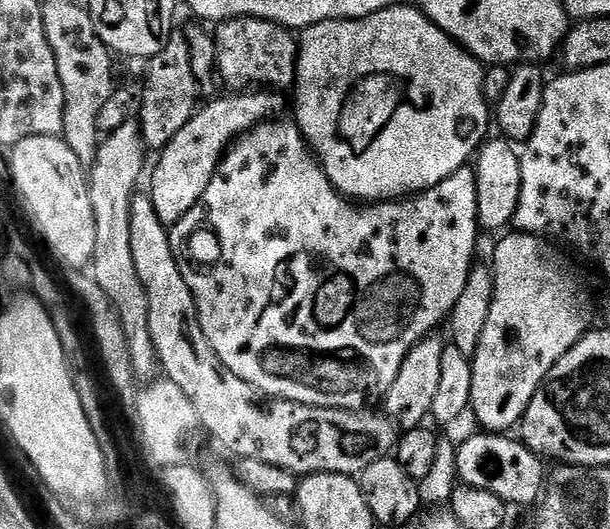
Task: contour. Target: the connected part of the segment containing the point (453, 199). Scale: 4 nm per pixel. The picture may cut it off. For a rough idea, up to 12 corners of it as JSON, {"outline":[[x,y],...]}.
{"outline":[[296,121],[171,227],[219,360],[355,410],[448,319],[476,172],[358,204]]}

